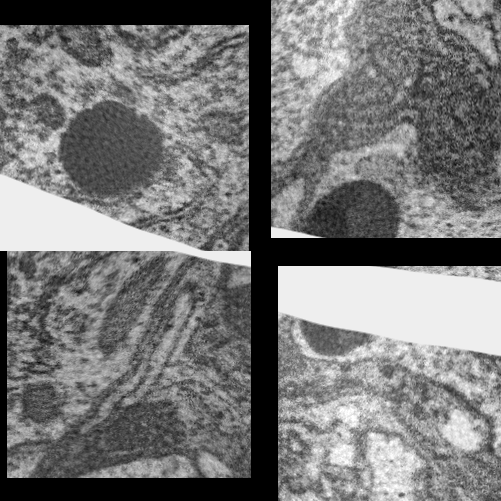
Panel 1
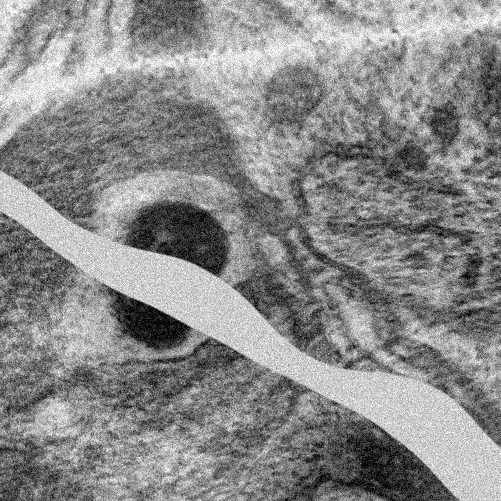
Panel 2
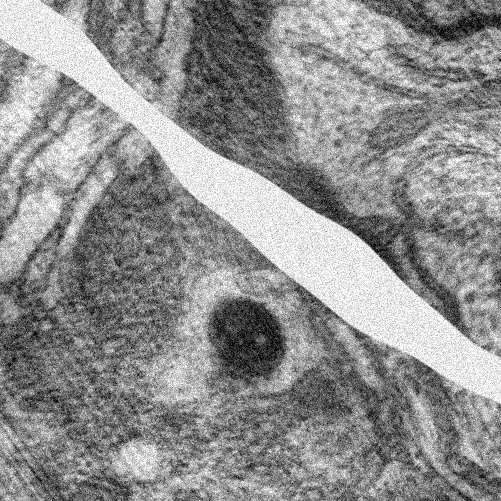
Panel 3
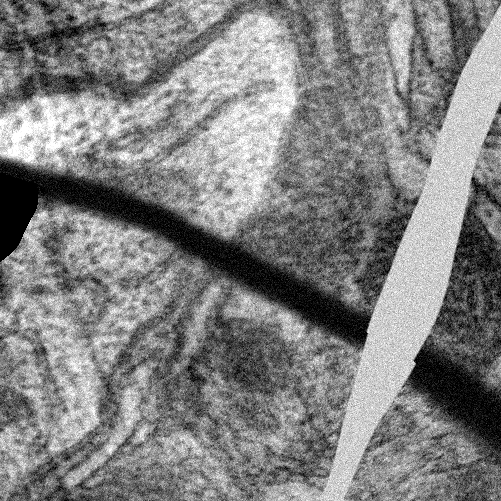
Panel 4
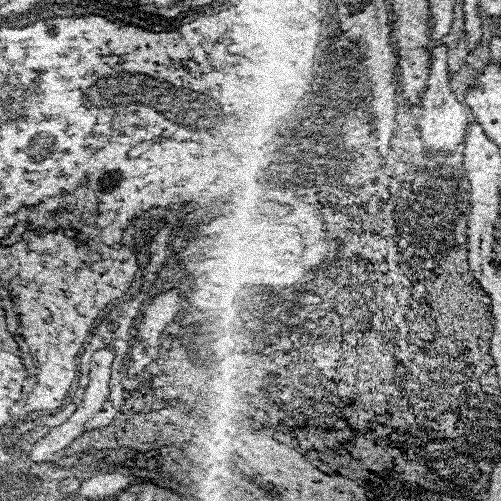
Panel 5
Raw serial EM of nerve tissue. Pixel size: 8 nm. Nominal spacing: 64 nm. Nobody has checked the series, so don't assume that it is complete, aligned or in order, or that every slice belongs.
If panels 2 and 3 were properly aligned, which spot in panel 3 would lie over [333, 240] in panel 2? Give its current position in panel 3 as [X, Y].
[437, 245]

